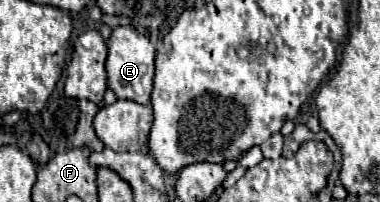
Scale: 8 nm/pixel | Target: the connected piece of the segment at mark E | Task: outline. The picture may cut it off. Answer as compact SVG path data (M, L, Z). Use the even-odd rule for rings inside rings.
M131 25L115 27L113 35L107 43L109 43L109 55L107 55L105 65L107 65L109 89L113 89L119 99L131 99L141 105L151 105L156 54L153 43Z

